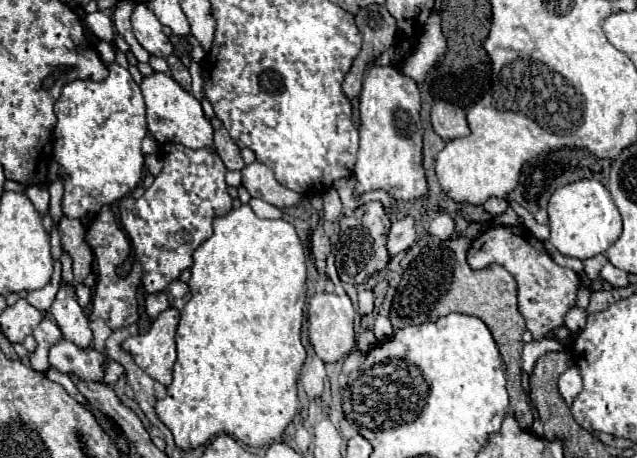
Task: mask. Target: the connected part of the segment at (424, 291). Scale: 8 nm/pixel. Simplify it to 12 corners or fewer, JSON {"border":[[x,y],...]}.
{"border":[[470,238],[438,240],[404,270],[392,326],[478,316],[506,364],[510,408],[530,430],[520,386],[524,318],[500,264],[470,270]]}

